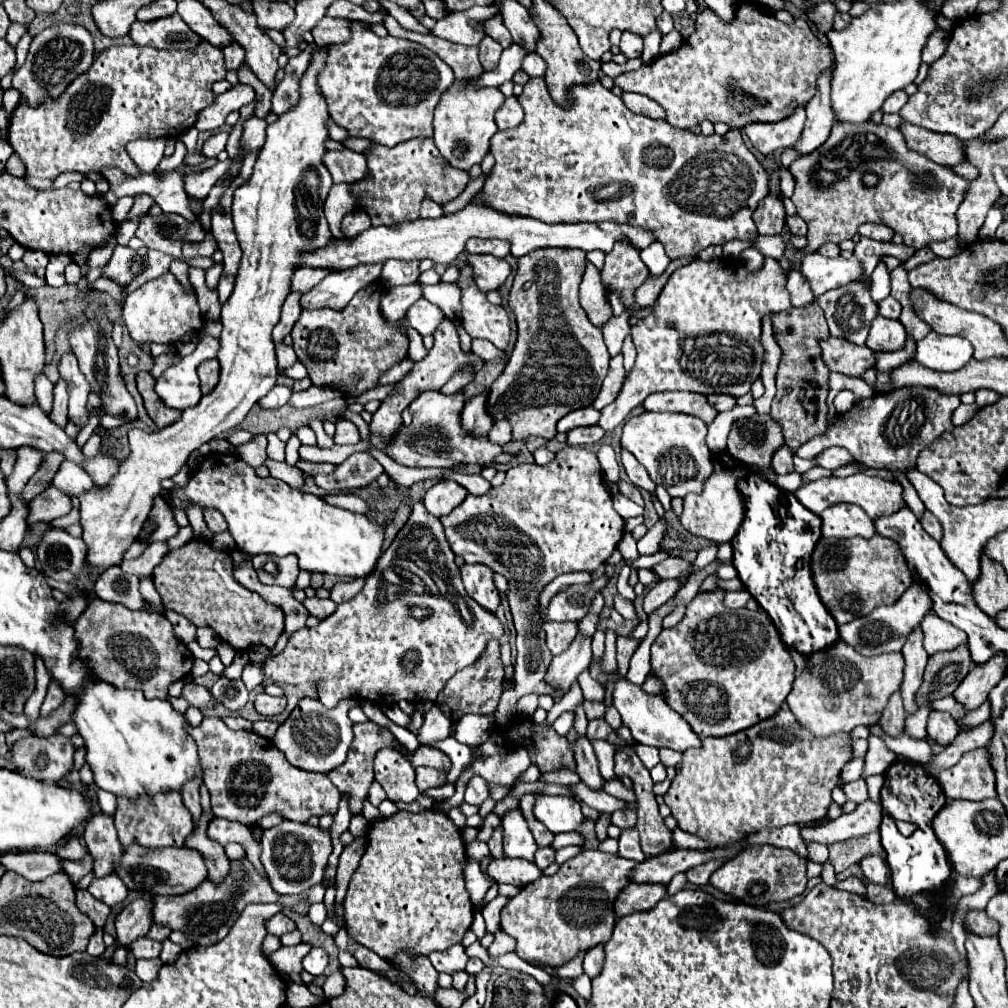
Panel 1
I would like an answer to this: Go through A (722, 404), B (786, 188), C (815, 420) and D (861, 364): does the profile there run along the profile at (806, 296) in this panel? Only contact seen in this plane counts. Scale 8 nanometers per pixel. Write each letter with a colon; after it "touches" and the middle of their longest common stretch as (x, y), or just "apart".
A: apart
B: apart
C: touches (804, 305)
D: apart

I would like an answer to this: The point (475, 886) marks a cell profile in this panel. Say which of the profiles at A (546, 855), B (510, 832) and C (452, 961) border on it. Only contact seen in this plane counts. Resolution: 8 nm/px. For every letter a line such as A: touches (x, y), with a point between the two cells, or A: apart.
A: apart
B: apart
C: apart

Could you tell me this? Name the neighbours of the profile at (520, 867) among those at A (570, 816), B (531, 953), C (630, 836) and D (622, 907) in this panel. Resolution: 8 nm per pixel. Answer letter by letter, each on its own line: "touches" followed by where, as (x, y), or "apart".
A: apart
B: touches (532, 881)
C: apart
D: apart

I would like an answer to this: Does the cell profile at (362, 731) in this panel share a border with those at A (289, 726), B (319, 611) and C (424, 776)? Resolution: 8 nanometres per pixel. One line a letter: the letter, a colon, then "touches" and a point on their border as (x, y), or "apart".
A: touches (337, 767)
B: apart
C: apart

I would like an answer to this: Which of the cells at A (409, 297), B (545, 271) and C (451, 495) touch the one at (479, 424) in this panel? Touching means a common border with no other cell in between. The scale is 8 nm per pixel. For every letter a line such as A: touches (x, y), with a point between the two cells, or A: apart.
A: apart
B: touches (486, 408)
C: apart

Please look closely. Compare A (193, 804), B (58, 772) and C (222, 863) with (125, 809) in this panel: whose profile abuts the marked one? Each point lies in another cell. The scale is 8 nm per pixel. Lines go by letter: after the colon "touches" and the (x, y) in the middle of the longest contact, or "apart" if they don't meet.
A: touches (187, 809)
B: apart
C: touches (189, 834)

